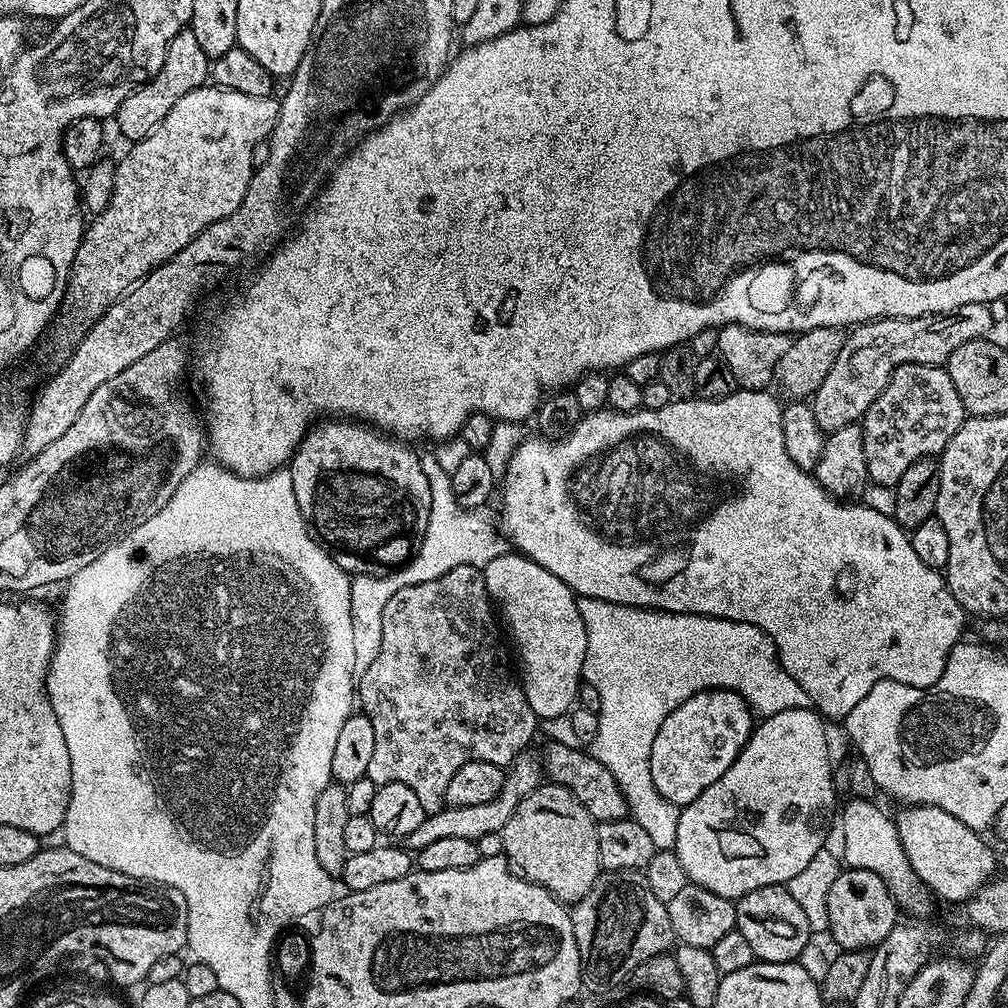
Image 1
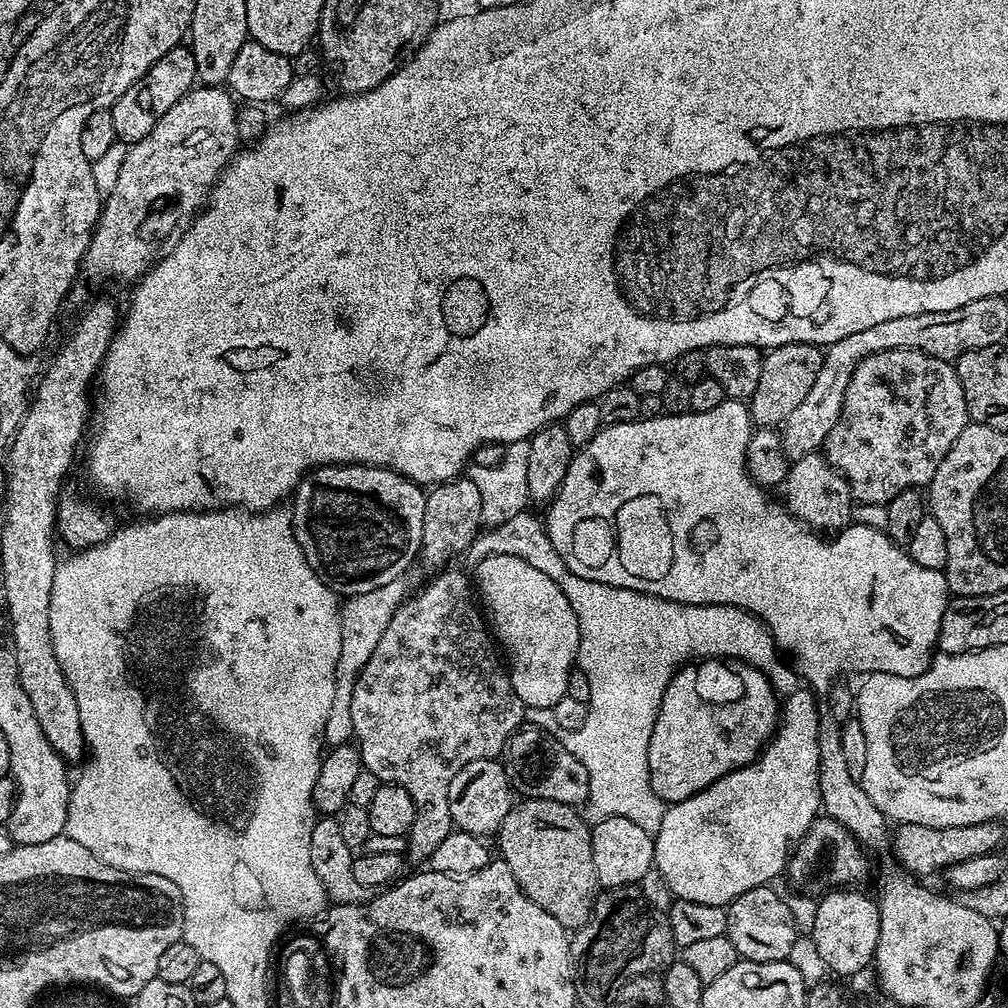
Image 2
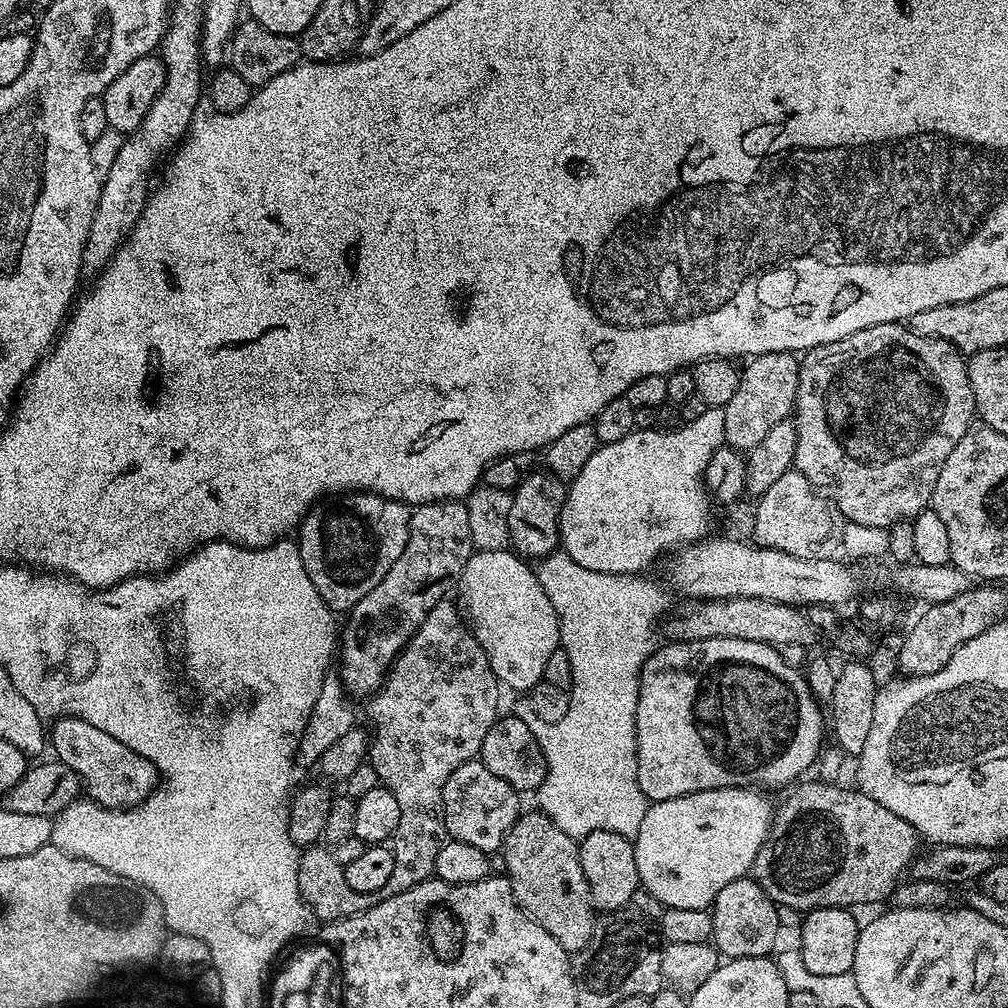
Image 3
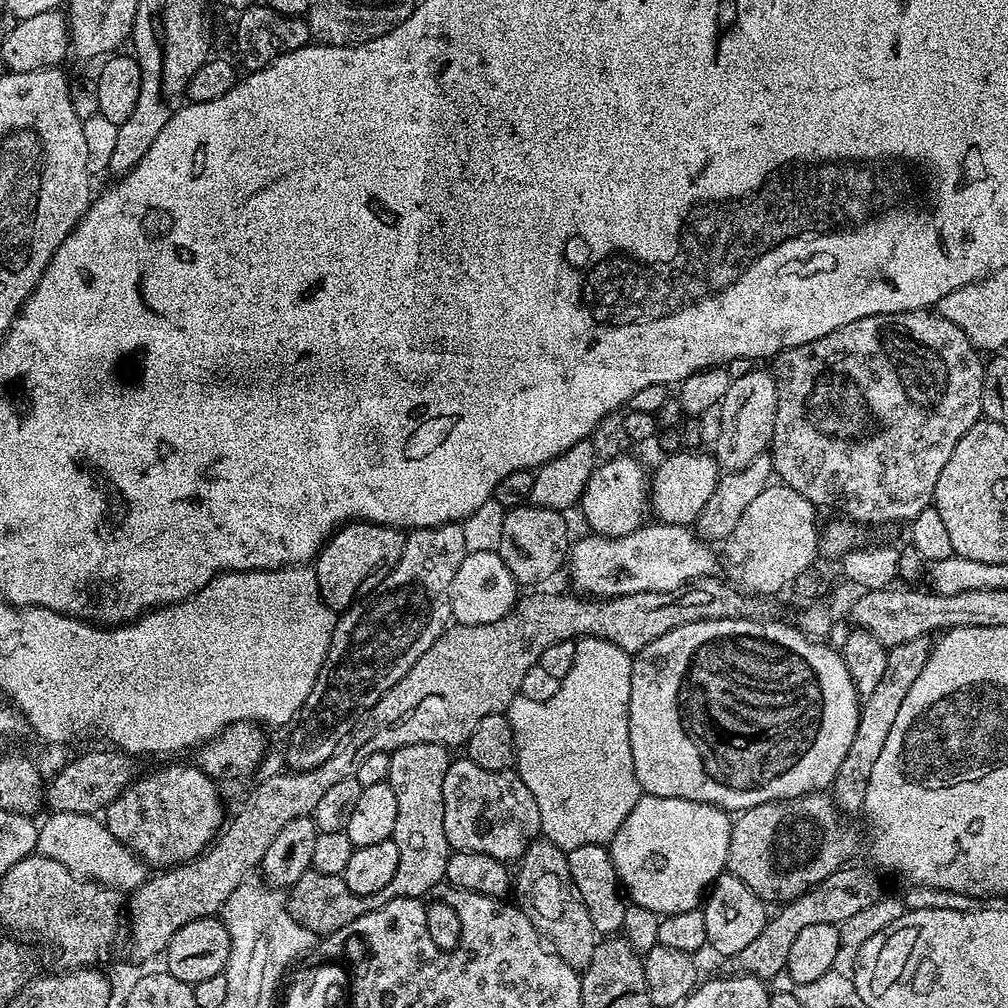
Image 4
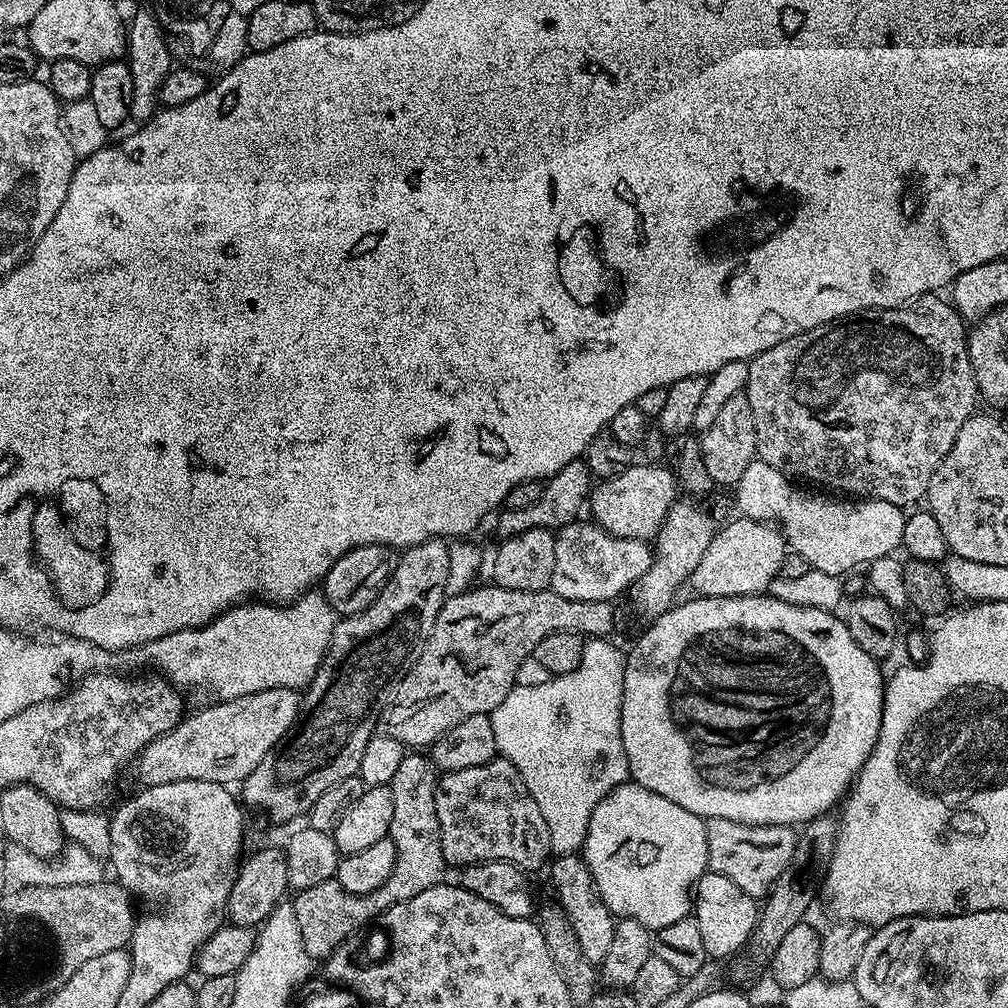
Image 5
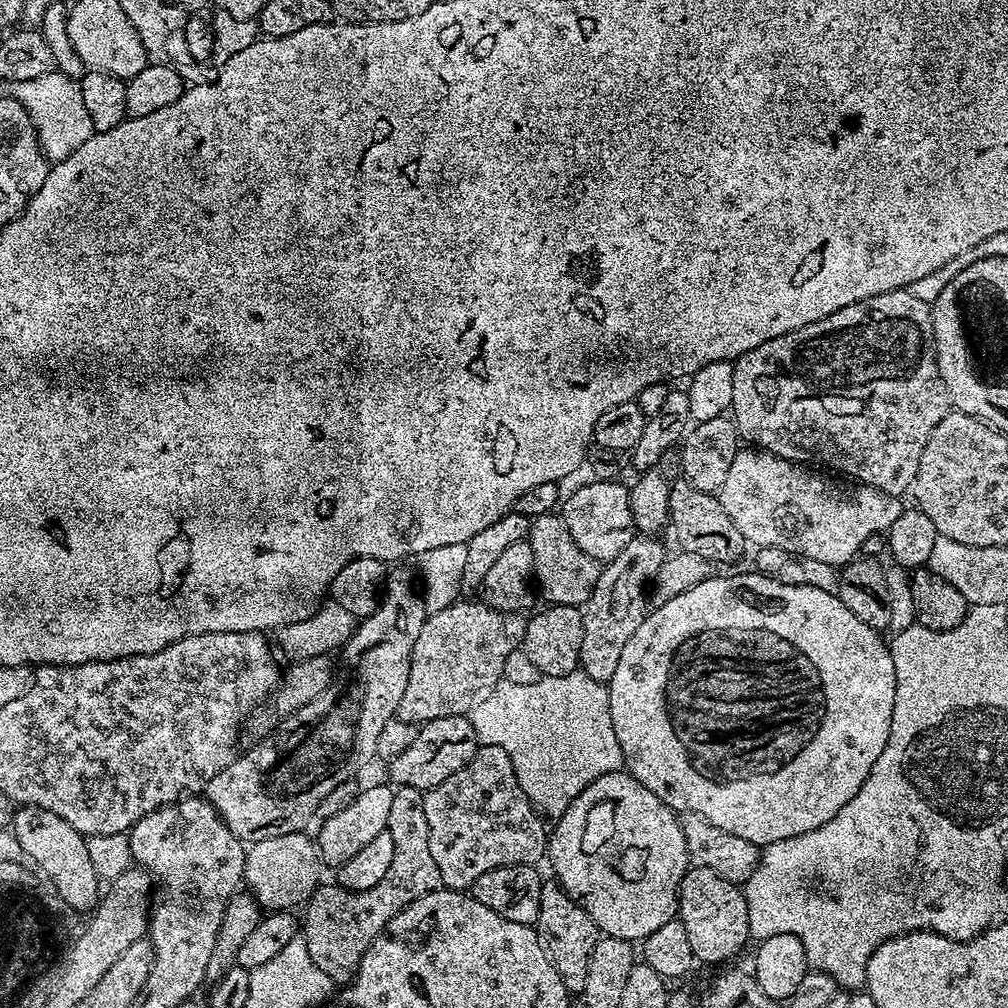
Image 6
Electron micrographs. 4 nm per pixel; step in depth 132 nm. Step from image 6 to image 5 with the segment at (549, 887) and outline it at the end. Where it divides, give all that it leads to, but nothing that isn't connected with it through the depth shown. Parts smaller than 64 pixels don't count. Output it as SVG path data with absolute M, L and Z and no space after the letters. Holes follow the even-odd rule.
M583 855L556 856L551 861L551 868L552 888L556 891L555 903L559 904L560 909L568 915L570 926L578 938L578 946L582 946L582 954L586 954L586 958L590 958L592 964L597 966L603 964L606 953L610 951L610 945L614 943L617 917L612 915L606 902L602 902Z

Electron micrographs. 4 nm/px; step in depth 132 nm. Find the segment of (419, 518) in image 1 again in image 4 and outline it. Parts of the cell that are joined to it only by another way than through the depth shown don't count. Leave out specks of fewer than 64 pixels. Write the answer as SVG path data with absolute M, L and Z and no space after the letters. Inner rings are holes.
M349 522L337 528L314 557L318 590L324 605L337 614L347 612L353 604L373 592L392 572L398 558L402 558L405 539L401 529L385 524Z

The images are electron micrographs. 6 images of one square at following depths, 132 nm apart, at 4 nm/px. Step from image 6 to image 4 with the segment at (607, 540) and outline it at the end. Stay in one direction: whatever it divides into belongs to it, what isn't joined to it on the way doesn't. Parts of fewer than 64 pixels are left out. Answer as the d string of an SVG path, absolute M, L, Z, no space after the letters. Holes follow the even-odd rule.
M685 450L673 452L663 457L664 461L656 468L656 473L650 476L650 512L657 521L666 524L682 524L685 526L695 525L696 520L702 514L702 506L710 502L710 494L718 486L722 469L716 463L715 455L704 453L704 450Z

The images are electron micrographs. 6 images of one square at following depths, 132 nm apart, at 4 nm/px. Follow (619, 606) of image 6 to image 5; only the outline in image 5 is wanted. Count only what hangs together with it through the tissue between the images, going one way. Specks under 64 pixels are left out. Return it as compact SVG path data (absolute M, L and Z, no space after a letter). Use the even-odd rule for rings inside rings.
M680 498L670 506L663 526L656 531L654 537L650 570L646 570L646 574L642 574L642 578L638 578L630 589L632 604L638 615L645 616L645 621L651 622L673 607L680 584L689 583L694 566L698 566L702 554L706 554L710 542L716 537L718 523L716 524L715 518L706 509L691 502L691 499Z

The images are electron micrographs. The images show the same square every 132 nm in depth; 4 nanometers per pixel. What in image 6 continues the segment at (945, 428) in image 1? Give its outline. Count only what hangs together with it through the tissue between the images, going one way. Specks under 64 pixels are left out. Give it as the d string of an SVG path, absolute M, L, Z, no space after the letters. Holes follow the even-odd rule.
M907 288L878 294L862 302L854 302L818 322L810 322L810 326L802 326L778 338L770 338L770 342L762 342L762 346L754 346L754 350L736 357L732 369L734 370L734 398L730 416L735 423L737 437L745 445L759 446L763 451L774 454L778 458L799 461L805 466L825 464L826 467L841 472L844 475L841 477L868 484L891 496L903 497L904 491L907 488L909 491L915 485L922 450L926 448L926 442L930 440L934 426L938 426L938 422L942 422L942 418L946 418L946 414L950 411L948 391L946 386L940 383L936 353L932 343L932 309L929 301L918 298Z

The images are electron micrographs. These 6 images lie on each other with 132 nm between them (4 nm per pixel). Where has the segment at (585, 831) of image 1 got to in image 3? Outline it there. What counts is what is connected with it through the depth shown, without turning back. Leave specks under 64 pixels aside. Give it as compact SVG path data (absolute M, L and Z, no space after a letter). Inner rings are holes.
M524 810L506 834L503 856L503 871L520 909L539 922L565 952L581 952L586 942L590 942L598 913L592 906L586 874L582 874L579 843L558 830L545 812Z

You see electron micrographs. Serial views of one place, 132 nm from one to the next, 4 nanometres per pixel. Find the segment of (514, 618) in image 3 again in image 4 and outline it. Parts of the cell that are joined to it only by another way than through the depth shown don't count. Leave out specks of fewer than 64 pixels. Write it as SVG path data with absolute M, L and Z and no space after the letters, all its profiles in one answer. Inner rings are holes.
M499 551L465 555L462 566L458 566L458 574L454 574L454 582L450 582L450 610L452 611L452 620L456 624L495 626L499 620L507 616L516 607L517 599L518 585L516 579L510 574L506 562L502 562Z

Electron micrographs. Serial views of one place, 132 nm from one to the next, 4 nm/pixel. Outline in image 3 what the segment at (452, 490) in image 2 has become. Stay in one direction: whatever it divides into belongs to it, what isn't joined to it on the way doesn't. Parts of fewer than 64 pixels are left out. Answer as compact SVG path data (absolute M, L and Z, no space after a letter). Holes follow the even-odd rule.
M435 500L429 504L415 505L415 507L412 508L412 517L410 518L410 538L406 542L406 550L402 550L402 558L398 558L398 562L394 562L394 566L390 566L386 578L382 578L382 582L378 582L378 586L374 586L374 590L370 590L370 594L366 594L366 598L359 600L359 602L350 609L346 616L348 621L346 621L345 624L343 621L342 631L338 636L338 664L340 660L338 675L340 681L344 683L345 693L351 694L353 697L355 697L354 695L364 696L363 698L371 697L372 693L384 683L384 677L388 675L388 670L392 667L392 663L396 661L396 657L400 655L402 649L408 645L412 635L422 626L422 622L430 614L430 610L435 604L441 603L441 601L447 597L444 595L446 595L447 592L449 595L450 589L457 583L457 581L459 581L462 570L474 551L470 538L469 515L467 510L468 508L466 504L460 500Z

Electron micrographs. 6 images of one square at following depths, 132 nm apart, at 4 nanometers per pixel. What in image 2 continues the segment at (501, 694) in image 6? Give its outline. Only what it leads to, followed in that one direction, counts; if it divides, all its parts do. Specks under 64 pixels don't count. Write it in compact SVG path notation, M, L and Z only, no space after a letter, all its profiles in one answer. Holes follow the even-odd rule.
M525 510L502 526L481 531L476 541L468 547L466 556L467 559L472 559L472 562L479 562L487 556L498 554L522 558L522 562L530 562L530 566L542 570L546 578L554 578L558 590L566 594L566 602L574 606L580 635L576 659L582 674L586 674L587 680L590 681L590 702L587 704L586 722L582 722L578 731L567 733L562 741L566 749L582 762L586 773L589 774L586 808L593 812L593 817L630 818L630 822L653 834L658 830L658 826L662 826L666 805L662 798L658 798L658 794L654 794L650 786L650 734L654 730L654 722L658 718L666 686L677 668L689 658L723 658L729 662L749 664L752 668L757 668L784 698L795 692L798 687L795 671L782 659L768 627L756 616L729 604L683 604L638 590L606 586L606 582L590 582L586 578L578 578L578 574L571 572L566 562L562 562L558 550L554 550L541 517L539 520L538 517L531 516L531 511Z

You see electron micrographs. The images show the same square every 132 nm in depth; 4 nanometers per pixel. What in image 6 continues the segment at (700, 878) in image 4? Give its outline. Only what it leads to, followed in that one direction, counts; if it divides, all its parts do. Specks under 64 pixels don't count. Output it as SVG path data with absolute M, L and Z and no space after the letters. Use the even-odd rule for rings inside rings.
M624 770L606 774L602 778L590 782L590 786L586 786L582 790L582 794L578 794L578 798L574 798L574 802L570 802L570 806L558 817L555 824L556 829L551 829L546 849L547 863L552 863L553 873L551 872L551 875L557 884L564 887L566 894L570 894L570 898L578 901L582 910L586 910L586 914L590 914L590 918L596 923L597 929L603 935L642 942L650 934L654 934L654 930L659 930L665 922L677 919L680 883L690 867L688 851L686 850L686 838L682 834L679 815L673 812L668 805L663 804L657 796L650 794L650 790L646 790L646 786L642 786L642 782L638 782Z

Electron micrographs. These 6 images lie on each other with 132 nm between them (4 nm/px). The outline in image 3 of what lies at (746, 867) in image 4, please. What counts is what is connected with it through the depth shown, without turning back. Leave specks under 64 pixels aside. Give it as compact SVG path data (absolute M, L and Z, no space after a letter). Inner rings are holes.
M819 778L804 783L797 783L791 789L793 792L775 809L772 829L752 863L751 879L760 883L776 905L790 906L801 914L811 912L813 908L851 909L852 904L887 901L901 883L900 875L911 869L912 861L921 851L922 838L914 826L855 787L839 788L839 783Z

